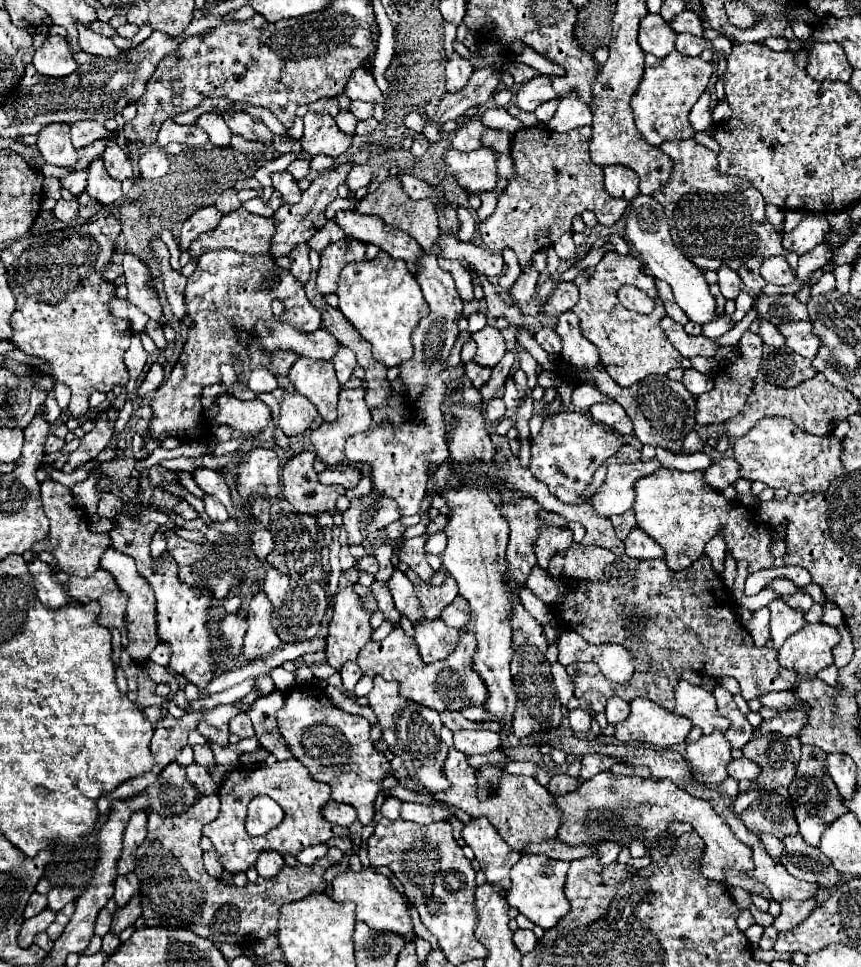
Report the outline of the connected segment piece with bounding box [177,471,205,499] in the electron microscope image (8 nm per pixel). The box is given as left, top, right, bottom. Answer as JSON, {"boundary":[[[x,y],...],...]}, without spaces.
{"boundary":[[[177,471],[177,479],[179,479],[179,483],[187,489],[187,491],[191,491],[195,497],[199,497],[199,499],[203,499],[205,497],[205,491],[193,481],[193,477],[191,477],[191,473],[187,473],[187,471]]]}

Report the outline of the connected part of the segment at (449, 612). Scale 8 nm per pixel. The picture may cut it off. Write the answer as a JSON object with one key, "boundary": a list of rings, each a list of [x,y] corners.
{"boundary":[[[457,597],[449,607],[445,607],[445,613],[441,613],[441,619],[445,621],[447,627],[459,629],[467,625],[470,619],[469,605],[465,603],[465,599]]]}

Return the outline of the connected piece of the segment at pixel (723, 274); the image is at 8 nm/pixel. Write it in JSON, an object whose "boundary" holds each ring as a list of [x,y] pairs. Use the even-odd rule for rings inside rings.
{"boundary":[[[721,267],[717,275],[719,275],[717,285],[719,285],[723,297],[725,299],[735,299],[739,295],[739,291],[741,291],[741,279],[739,279],[739,275],[735,271],[731,271],[729,267]]]}

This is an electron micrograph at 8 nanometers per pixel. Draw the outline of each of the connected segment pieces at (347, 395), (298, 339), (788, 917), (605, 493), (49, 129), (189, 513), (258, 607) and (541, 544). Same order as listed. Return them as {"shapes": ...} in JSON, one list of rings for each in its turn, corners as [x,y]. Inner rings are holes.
{"shapes":[[[[365,387],[341,389],[339,417],[333,423],[323,423],[311,431],[315,453],[325,465],[337,467],[343,463],[343,443],[347,437],[365,431],[371,425],[371,413],[365,405]]],[[[279,317],[273,319],[259,320],[254,329],[254,333],[265,351],[293,351],[297,355],[309,357],[309,359],[325,359],[329,361],[333,357],[333,351],[337,351],[339,343],[329,335],[327,331],[311,331],[305,333],[289,323],[281,323]]],[[[809,899],[809,901],[781,901],[781,915],[775,919],[773,927],[777,931],[789,931],[793,927],[797,927],[801,921],[805,921],[809,917],[809,913],[817,907],[815,899]]],[[[637,461],[629,465],[609,465],[603,485],[591,497],[591,507],[599,517],[613,517],[633,507],[633,483],[651,475],[661,465],[659,461]]],[[[65,123],[45,125],[37,133],[37,137],[39,137],[37,139],[37,149],[47,163],[73,169],[73,165],[77,161],[77,151],[71,145],[69,125],[65,125]]],[[[187,501],[177,503],[177,507],[173,507],[173,511],[175,511],[177,515],[181,515],[183,519],[187,519],[187,521],[191,521],[191,519],[197,519],[197,517],[199,517],[199,515],[197,515],[197,511],[195,511]]],[[[255,593],[247,611],[249,631],[243,643],[243,655],[247,661],[255,661],[283,645],[271,625],[271,611],[273,607],[269,607],[269,599],[265,599],[265,593]]],[[[539,525],[539,537],[535,541],[535,557],[537,567],[543,571],[549,569],[549,561],[557,555],[569,549],[573,543],[573,533],[567,527],[555,527],[555,525]]]]}

